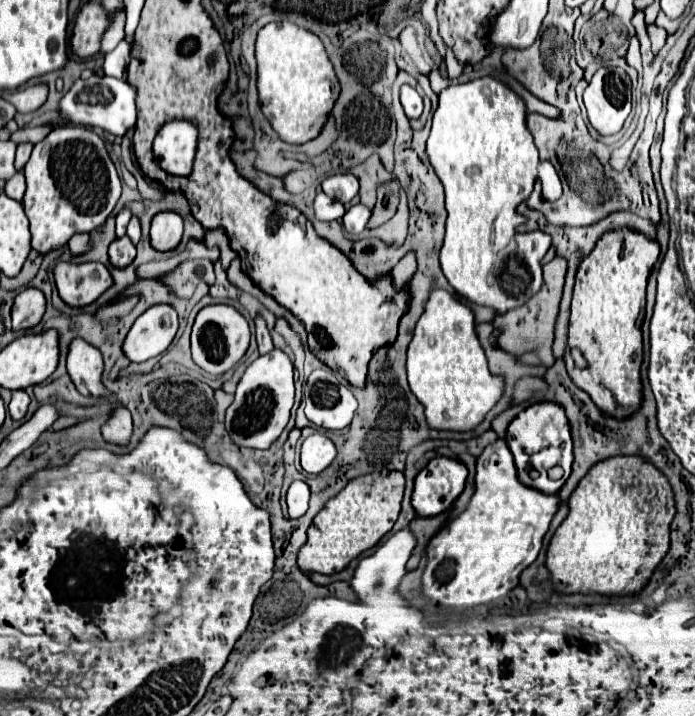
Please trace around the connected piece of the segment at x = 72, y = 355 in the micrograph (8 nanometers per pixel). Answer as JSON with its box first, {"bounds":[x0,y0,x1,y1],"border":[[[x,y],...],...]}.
{"bounds":[67,338,111,396],"border":[[[75,338],[67,356],[67,370],[75,388],[83,396],[109,396],[111,390],[103,384],[103,354],[81,338]]]}

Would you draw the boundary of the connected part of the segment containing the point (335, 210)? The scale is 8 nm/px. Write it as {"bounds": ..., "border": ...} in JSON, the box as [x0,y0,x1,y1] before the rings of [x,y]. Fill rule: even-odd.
{"bounds":[313,190,345,222],"border":[[[319,190],[317,196],[315,196],[313,210],[315,210],[315,218],[327,220],[327,222],[329,222],[329,220],[339,220],[339,218],[343,218],[343,214],[345,214],[343,204],[331,200],[331,198],[325,196],[321,190]]]}

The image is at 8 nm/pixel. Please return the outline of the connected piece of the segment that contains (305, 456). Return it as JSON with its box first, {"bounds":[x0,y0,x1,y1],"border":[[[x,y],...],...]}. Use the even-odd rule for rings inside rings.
{"bounds":[301,432,335,474],"border":[[[317,432],[309,436],[301,446],[301,466],[307,474],[319,474],[333,462],[335,454],[335,444],[327,436]]]}

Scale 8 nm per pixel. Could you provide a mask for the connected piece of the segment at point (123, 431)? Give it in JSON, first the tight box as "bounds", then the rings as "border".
{"bounds":[101,406,131,444],"border":[[[125,406],[113,408],[109,420],[101,426],[101,432],[107,442],[127,444],[131,436],[131,412]]]}

